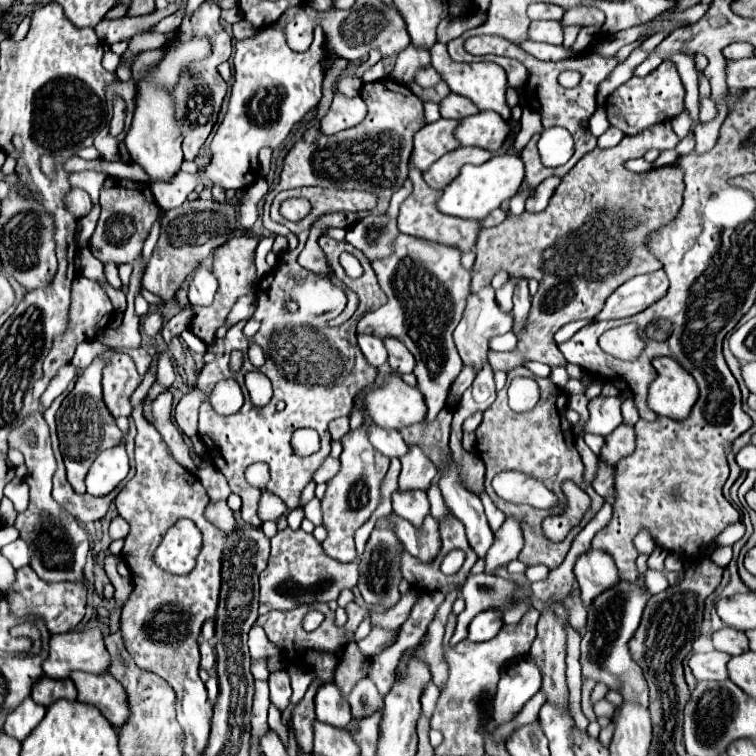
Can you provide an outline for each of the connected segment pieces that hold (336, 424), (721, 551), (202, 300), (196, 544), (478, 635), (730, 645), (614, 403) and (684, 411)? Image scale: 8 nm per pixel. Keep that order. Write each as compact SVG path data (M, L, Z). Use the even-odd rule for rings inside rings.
M343 416L334 419L328 425L333 440L341 440L342 437L349 432L349 417Z
M718 547L718 549L710 555L710 559L712 559L714 563L720 563L722 567L726 567L726 565L730 563L730 559L732 559L732 547Z
M198 269L196 275L190 279L190 287L188 287L190 305L210 305L214 301L216 289L218 285L214 275L206 269Z
M180 519L168 529L154 553L154 563L172 575L186 575L194 569L202 549L202 533L190 519Z
M486 609L486 611L478 613L474 617L474 621L470 623L468 639L470 641L488 641L498 635L502 625L504 625L504 621L502 621L500 609Z
M724 627L712 635L714 647L718 651L730 653L730 655L742 655L748 651L748 637L742 631L736 631L732 627Z
M598 395L598 397L590 399L588 401L590 419L584 425L584 433L596 433L596 435L602 435L602 437L612 433L612 429L616 429L622 423L620 403L622 403L620 397Z
M656 357L652 367L656 369L658 377L650 385L650 407L662 417L684 421L698 399L694 377L684 371L672 357Z

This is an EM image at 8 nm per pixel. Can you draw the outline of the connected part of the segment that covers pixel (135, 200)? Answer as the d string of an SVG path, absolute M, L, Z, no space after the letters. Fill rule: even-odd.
M108 177L108 181L100 189L100 203L102 203L102 213L96 231L90 239L92 255L102 263L114 263L114 265L134 263L134 259L142 251L144 239L148 237L152 223L158 217L158 205L154 201L150 185Z

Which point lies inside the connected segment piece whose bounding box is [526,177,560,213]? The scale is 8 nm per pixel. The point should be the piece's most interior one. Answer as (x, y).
(542, 193)

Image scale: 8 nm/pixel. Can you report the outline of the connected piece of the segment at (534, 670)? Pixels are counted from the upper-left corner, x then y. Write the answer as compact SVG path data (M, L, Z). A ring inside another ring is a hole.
M526 657L522 663L514 663L508 667L498 683L498 691L494 697L492 719L502 725L512 721L524 703L532 699L540 689L540 669L536 663Z

